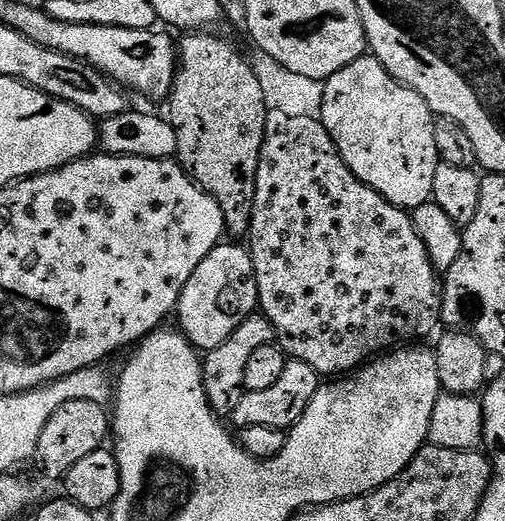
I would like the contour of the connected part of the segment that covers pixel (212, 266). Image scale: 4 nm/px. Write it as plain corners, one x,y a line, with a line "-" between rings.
221,242
208,254
206,261
194,269
190,281
186,281
186,289
182,289
178,327
197,352
207,353
218,349
218,345
222,345
222,341
226,341
226,337
230,337
230,333
234,333
234,329
238,329
238,325
242,325
242,321
257,310
260,298
252,256
247,246
240,244
239,247
236,243
239,242

